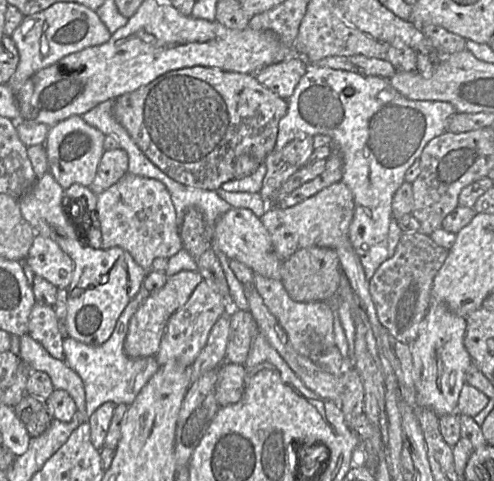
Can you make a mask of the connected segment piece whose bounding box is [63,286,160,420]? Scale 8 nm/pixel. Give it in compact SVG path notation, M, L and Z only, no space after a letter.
M141 287L119 316L110 338L103 344L91 346L70 336L63 339L64 361L83 382L87 420L105 402L128 406L132 404L142 388L160 368L155 356L131 358L124 351L130 319L150 293L146 288Z

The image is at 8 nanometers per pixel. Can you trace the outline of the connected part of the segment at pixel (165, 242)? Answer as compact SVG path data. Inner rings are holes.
M127 172L118 182L98 194L97 215L102 248L125 249L148 272L156 258L170 258L182 248L175 206L169 190L158 179Z

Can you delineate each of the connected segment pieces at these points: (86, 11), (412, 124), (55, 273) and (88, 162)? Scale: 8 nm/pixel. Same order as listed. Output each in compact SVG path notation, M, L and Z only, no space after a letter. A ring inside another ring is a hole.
M57 2L43 11L25 16L10 36L18 50L19 62L7 85L17 96L26 81L41 69L57 63L69 54L104 44L111 35L96 11L74 2Z
M308 65L306 73L289 98L288 111L280 120L274 149L280 150L298 137L327 135L332 139L332 150L338 149L343 157L342 181L351 190L355 202L349 239L360 258L367 280L390 258L388 236L393 218L392 203L395 192L404 182L407 169L420 157L431 139L447 131L449 119L456 113L455 107L447 102L405 98L392 87L389 79L361 76L354 72L315 65Z
M37 234L25 262L38 275L57 288L67 288L73 278L74 264L52 239Z
M71 116L50 127L44 147L47 154L48 172L67 189L72 184L90 186L95 178L103 155L105 135L87 124L82 116Z

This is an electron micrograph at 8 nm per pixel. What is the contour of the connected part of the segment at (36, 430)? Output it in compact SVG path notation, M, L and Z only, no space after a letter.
M25 394L13 409L31 438L43 434L53 420L46 400L29 394Z

